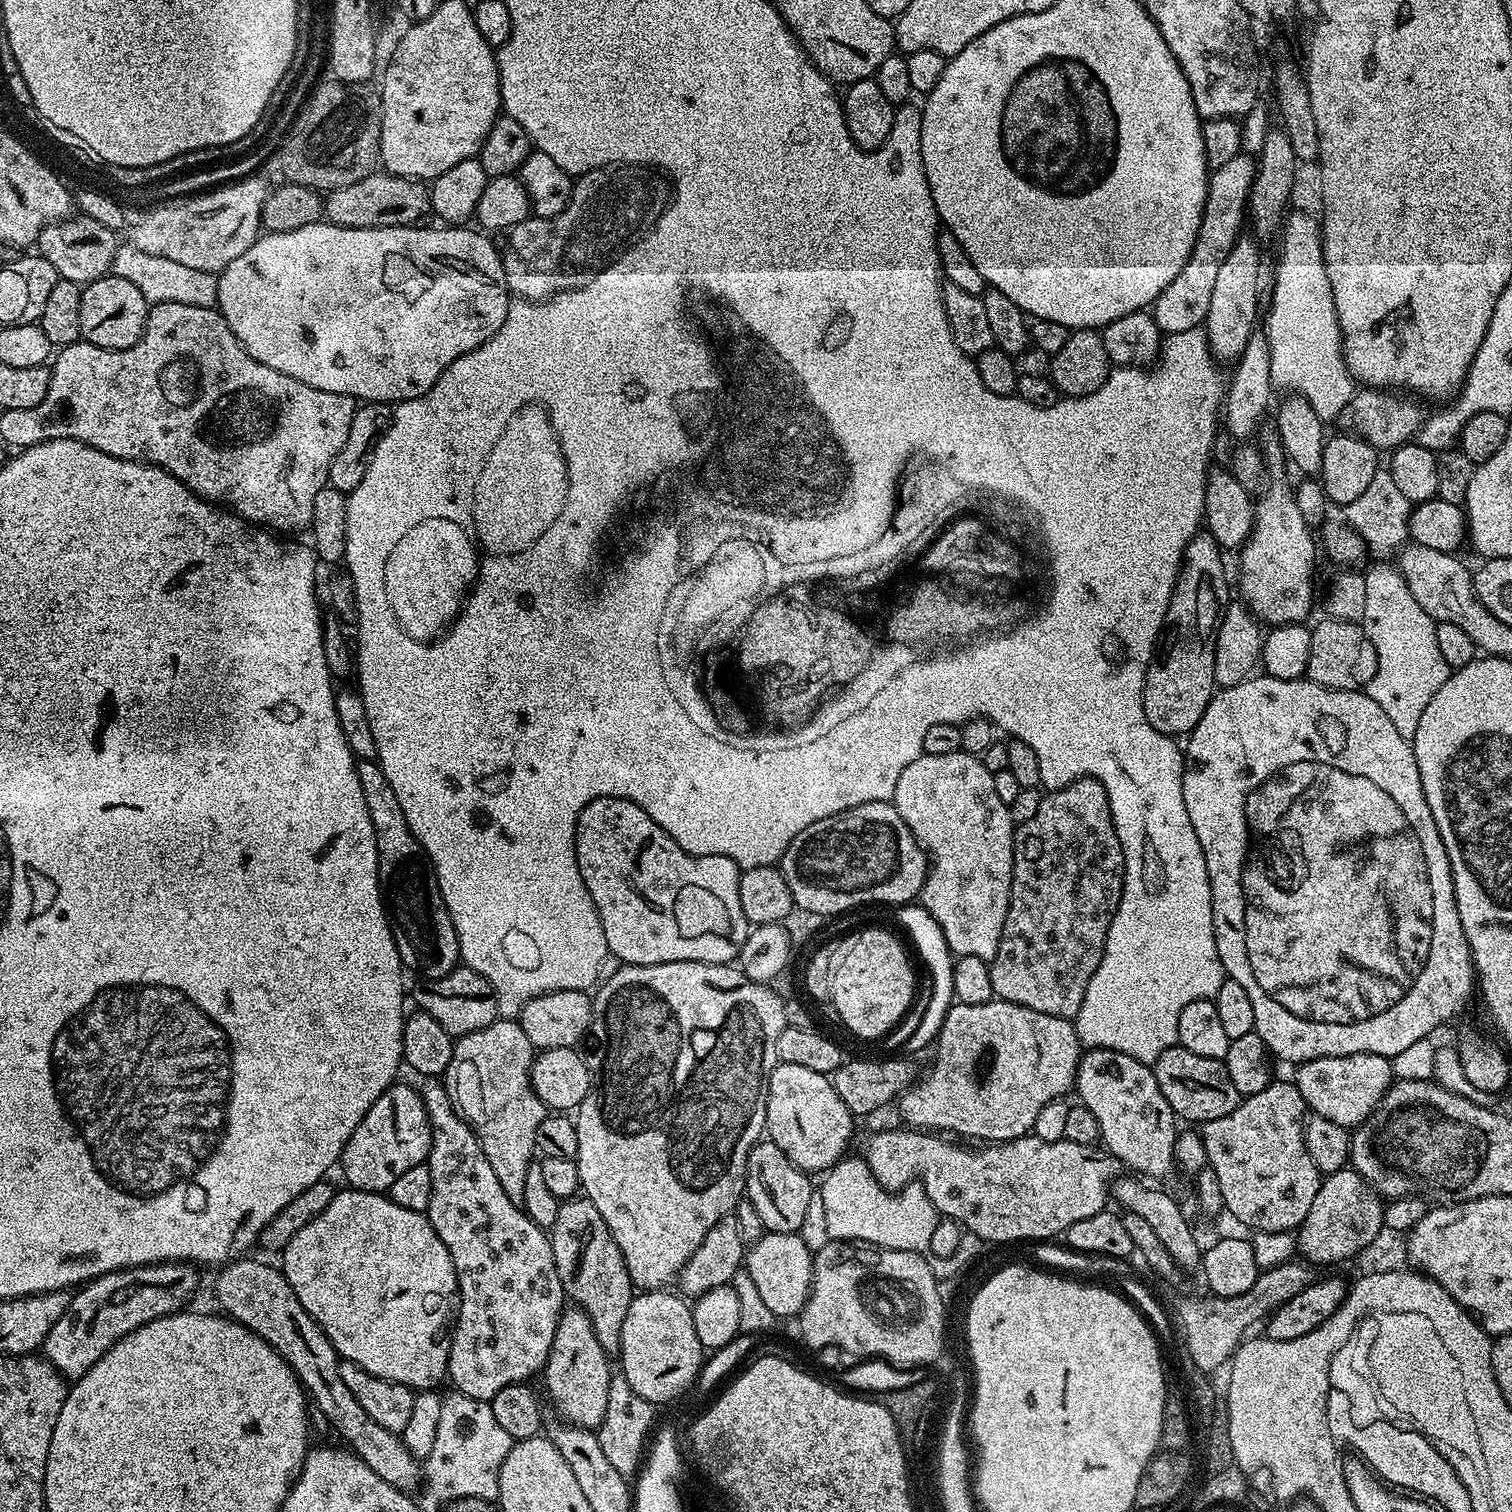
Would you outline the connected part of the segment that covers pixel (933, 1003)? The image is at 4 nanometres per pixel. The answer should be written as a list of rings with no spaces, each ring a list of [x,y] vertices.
[[[909,902],[895,909],[896,920],[908,931],[908,936],[912,939],[912,944],[916,947],[916,952],[920,955],[923,967],[934,978],[934,990],[930,994],[930,1006],[926,1006],[926,1014],[922,1014],[918,1027],[912,1032],[908,1032],[908,1037],[903,1046],[903,1051],[920,1052],[924,1047],[931,1045],[942,1030],[942,1022],[946,1018],[949,1008],[954,1003],[952,994],[952,961],[954,959],[952,951],[948,948],[946,938],[942,934],[942,926],[934,922],[934,918],[916,902]]]

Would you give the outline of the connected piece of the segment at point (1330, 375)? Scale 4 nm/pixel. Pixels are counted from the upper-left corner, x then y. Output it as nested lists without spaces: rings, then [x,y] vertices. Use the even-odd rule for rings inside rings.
[[[1289,211],[1282,228],[1284,245],[1276,264],[1276,285],[1268,308],[1272,383],[1303,396],[1324,422],[1335,421],[1358,391],[1344,357],[1344,335],[1326,272],[1322,224],[1308,212]]]

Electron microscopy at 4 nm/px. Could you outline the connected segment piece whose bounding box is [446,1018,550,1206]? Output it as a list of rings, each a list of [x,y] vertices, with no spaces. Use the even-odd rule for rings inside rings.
[[[512,1018],[504,1025],[491,1024],[477,1032],[471,1032],[459,1037],[452,1046],[452,1061],[446,1073],[448,1097],[451,1098],[457,1112],[464,1121],[472,1127],[490,1166],[498,1172],[498,1183],[506,1190],[506,1198],[518,1206],[523,1205],[522,1186],[526,1182],[523,1170],[517,1171],[516,1176],[507,1176],[503,1164],[520,1164],[521,1169],[529,1168],[537,1155],[536,1131],[538,1126],[550,1114],[550,1109],[538,1098],[532,1089],[532,1062],[534,1049],[530,1038],[526,1038],[526,1030],[522,1030],[519,1019]]]

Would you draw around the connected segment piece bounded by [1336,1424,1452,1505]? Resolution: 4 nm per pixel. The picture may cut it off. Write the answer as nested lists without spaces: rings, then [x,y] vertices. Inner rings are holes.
[[[1378,1424],[1376,1428],[1367,1432],[1336,1432],[1337,1436],[1352,1440],[1357,1444],[1368,1459],[1372,1460],[1388,1480],[1396,1480],[1396,1484],[1404,1484],[1408,1492],[1416,1496],[1433,1496],[1438,1504],[1452,1504],[1448,1496],[1440,1496],[1440,1470],[1445,1468],[1444,1459],[1440,1451],[1433,1444],[1424,1444],[1425,1438],[1411,1435],[1409,1432],[1399,1431],[1388,1427],[1388,1424]]]

